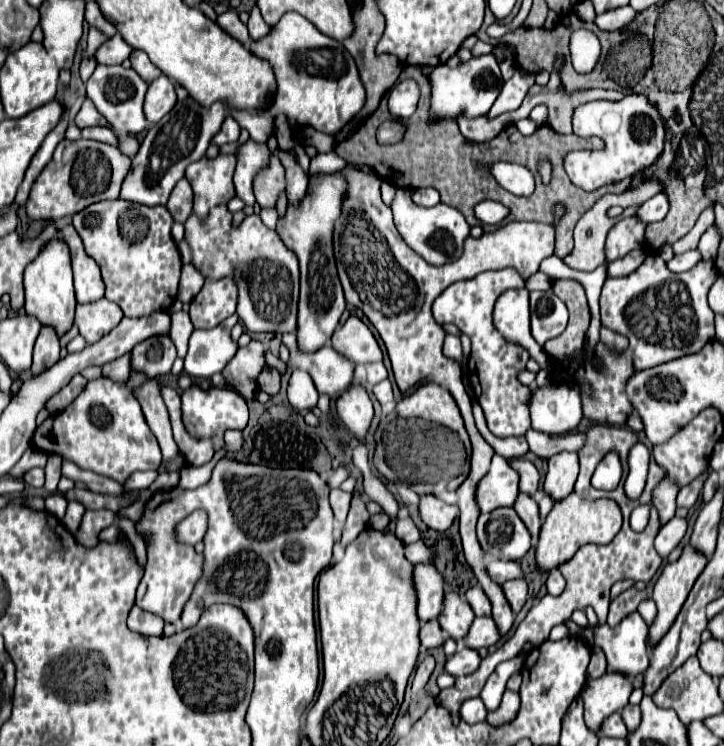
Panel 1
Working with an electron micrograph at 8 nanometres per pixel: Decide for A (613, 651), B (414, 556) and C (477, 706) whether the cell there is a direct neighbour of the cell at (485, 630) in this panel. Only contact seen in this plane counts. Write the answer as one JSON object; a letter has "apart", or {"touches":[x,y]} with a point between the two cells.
{"A":"apart","B":"apart","C":"apart"}

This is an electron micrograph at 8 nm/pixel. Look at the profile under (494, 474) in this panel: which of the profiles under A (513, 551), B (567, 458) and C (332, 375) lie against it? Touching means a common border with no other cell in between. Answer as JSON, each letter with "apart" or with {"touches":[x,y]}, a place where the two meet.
{"A":{"touches":[495,509]},"B":"apart","C":"apart"}

